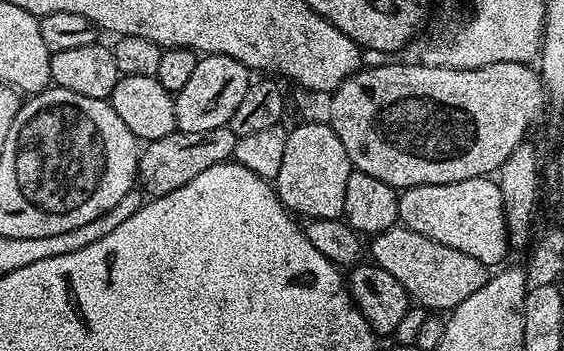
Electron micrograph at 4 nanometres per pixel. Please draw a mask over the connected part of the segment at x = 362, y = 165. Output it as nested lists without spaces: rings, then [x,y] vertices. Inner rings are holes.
[[[523,61],[511,63],[491,63],[487,67],[478,69],[452,69],[451,67],[439,67],[438,65],[373,65],[362,67],[344,81],[340,87],[334,89],[329,101],[328,124],[332,125],[335,135],[339,135],[343,142],[343,148],[351,159],[354,169],[372,175],[375,179],[383,179],[395,190],[410,189],[420,185],[442,185],[443,183],[459,183],[463,179],[475,179],[476,177],[488,177],[496,174],[503,163],[507,163],[515,147],[519,147],[530,136],[529,132],[541,121],[547,106],[547,94],[545,84],[541,81],[540,72],[532,64]]]

